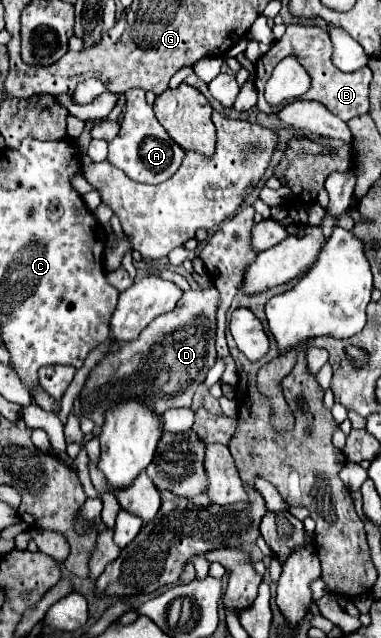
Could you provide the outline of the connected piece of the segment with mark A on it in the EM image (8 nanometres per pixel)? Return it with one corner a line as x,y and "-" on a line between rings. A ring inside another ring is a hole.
128,90
126,98
126,112
120,120
122,128
118,136
108,142
108,162
136,182
160,184
180,168
184,150
166,134
166,130
162,130
162,124
156,120
152,106
148,106
144,100
144,90

